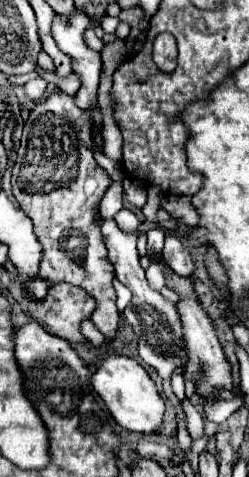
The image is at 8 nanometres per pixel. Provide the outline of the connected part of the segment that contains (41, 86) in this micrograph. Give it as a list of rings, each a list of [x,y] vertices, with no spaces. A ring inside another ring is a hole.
[[[40,77],[32,79],[32,81],[28,81],[24,85],[24,91],[26,91],[26,95],[28,95],[30,101],[40,101],[44,97],[44,93],[46,93],[46,81],[40,79]]]

